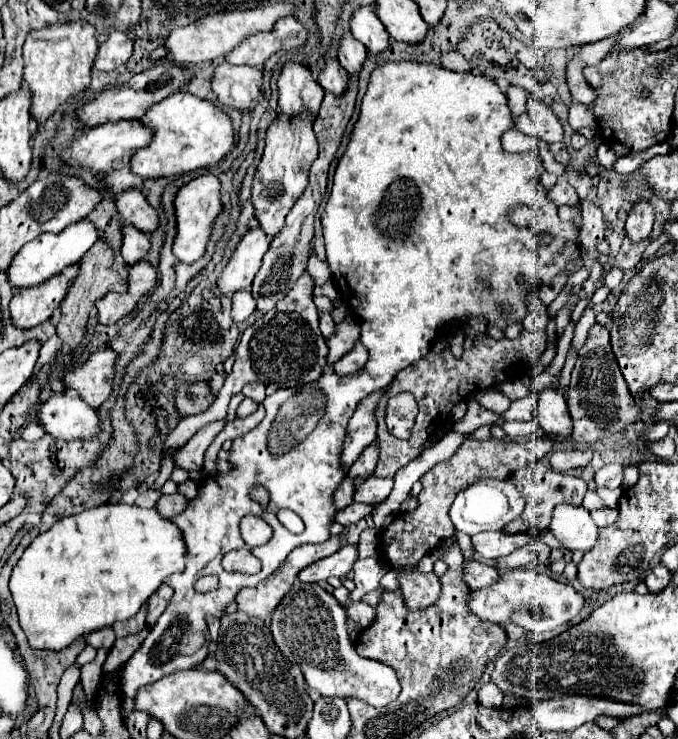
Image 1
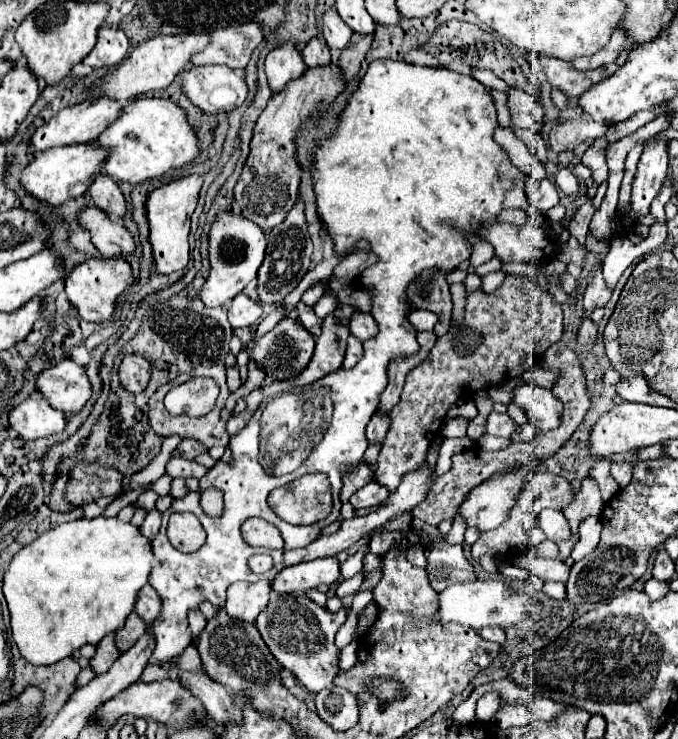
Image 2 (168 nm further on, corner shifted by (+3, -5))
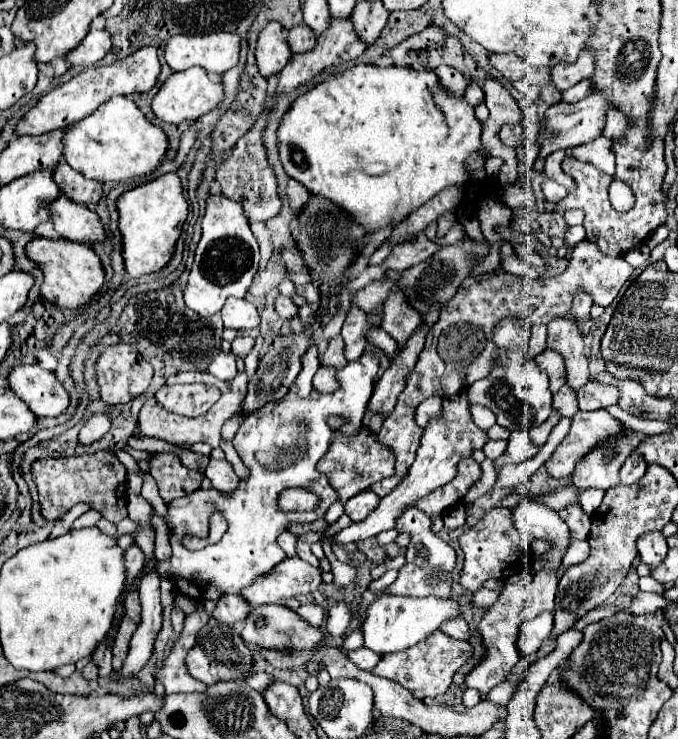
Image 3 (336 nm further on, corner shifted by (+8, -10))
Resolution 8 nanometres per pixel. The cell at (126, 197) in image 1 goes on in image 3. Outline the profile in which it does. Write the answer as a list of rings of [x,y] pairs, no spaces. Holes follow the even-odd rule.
[[[59,162],[55,166],[53,182],[73,202],[79,202],[79,204],[85,204],[85,206],[95,206],[101,200],[101,184],[97,180],[85,178],[81,172],[73,170],[65,162]]]

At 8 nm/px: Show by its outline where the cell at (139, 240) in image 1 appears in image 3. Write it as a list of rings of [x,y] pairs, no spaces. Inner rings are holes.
[[[59,196],[49,204],[49,212],[59,236],[85,244],[103,242],[103,224],[97,218],[97,214],[87,206],[77,204],[65,196]]]

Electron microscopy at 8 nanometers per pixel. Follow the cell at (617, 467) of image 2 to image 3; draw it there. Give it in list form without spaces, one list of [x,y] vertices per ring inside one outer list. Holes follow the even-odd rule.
[[[633,452],[627,458],[627,462],[621,466],[621,472],[619,472],[621,474],[621,484],[635,484],[637,480],[641,480],[645,470],[647,470],[645,460],[637,452]]]

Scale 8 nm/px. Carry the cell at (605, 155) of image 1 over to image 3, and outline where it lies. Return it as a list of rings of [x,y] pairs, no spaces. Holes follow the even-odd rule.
[[[582,225],[570,227],[564,236],[565,243],[574,248],[577,243],[585,239],[585,229]]]

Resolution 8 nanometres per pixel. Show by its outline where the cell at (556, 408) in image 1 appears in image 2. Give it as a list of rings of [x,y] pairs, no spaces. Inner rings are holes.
[[[518,385],[514,391],[514,403],[526,411],[528,421],[540,431],[552,431],[560,425],[562,403],[550,393],[550,389]]]

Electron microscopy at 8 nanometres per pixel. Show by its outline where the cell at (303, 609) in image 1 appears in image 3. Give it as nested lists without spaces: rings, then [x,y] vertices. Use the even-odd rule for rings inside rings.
[[[277,604],[253,608],[239,634],[247,646],[297,646],[303,650],[323,642],[321,628],[309,626],[293,610]]]

